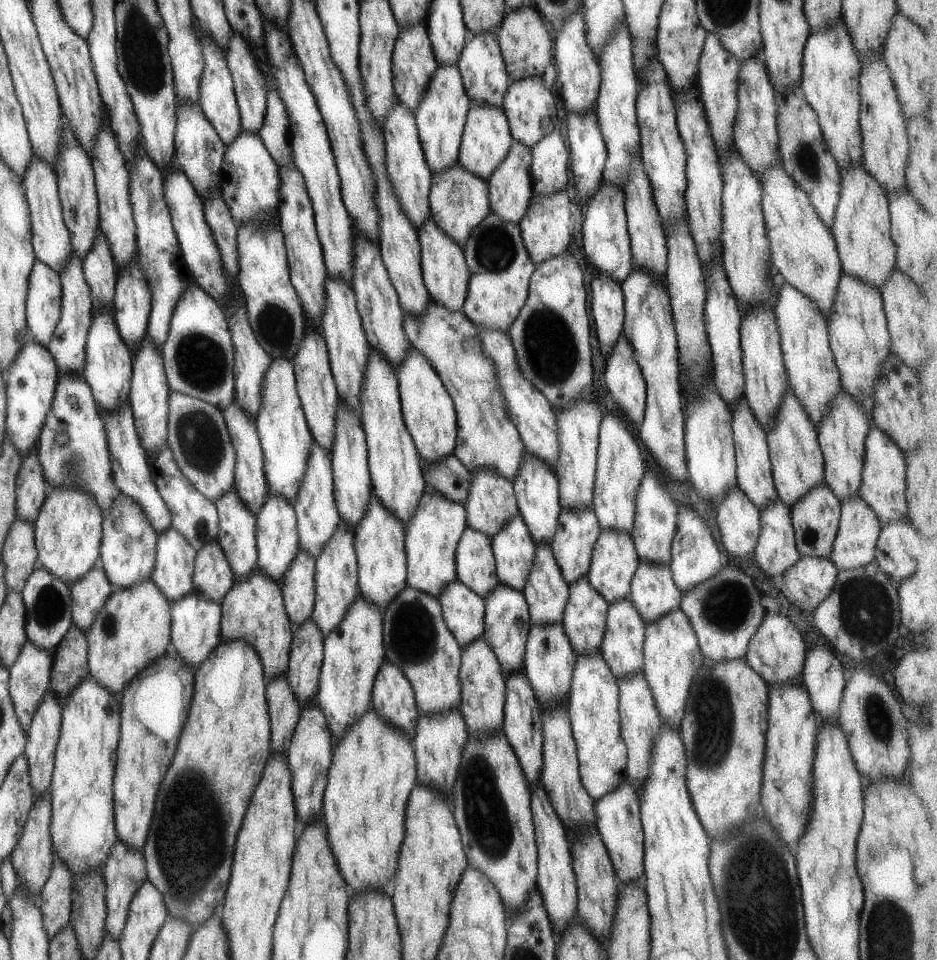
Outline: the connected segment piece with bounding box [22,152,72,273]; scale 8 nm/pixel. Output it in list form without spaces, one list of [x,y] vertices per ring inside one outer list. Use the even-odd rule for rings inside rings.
[[[31,152],[31,162],[27,164],[27,172],[23,172],[22,186],[25,188],[26,201],[30,209],[33,248],[37,262],[42,262],[45,266],[49,266],[53,272],[57,273],[65,266],[65,262],[67,262],[67,258],[71,254],[72,246],[69,233],[62,218],[53,168],[47,162],[43,162],[41,158],[37,158],[35,153]]]

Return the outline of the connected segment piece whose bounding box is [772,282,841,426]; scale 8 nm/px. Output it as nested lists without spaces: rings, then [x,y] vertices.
[[[785,282],[776,292],[776,302],[772,310],[780,339],[786,380],[816,426],[828,407],[828,401],[841,389],[839,374],[828,344],[826,314],[817,308],[813,300]]]

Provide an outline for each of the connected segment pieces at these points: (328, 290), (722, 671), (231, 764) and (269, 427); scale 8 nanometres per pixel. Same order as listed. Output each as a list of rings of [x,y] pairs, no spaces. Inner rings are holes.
[[[326,276],[323,282],[324,308],[320,317],[320,330],[326,345],[330,372],[337,395],[354,413],[359,413],[358,395],[360,376],[369,348],[362,330],[361,318],[357,313],[356,301],[350,286],[337,277]]]
[[[702,654],[703,666],[693,676],[687,692],[679,736],[685,749],[685,782],[697,818],[707,836],[719,838],[731,826],[747,820],[759,808],[760,786],[767,730],[767,693],[765,681],[747,666],[745,659],[713,662]]]
[[[222,640],[207,654],[205,662],[201,662],[194,672],[193,696],[191,696],[190,706],[187,712],[185,723],[183,724],[173,757],[168,765],[167,771],[163,774],[163,779],[159,782],[157,794],[155,794],[155,810],[153,810],[151,821],[147,830],[144,846],[141,849],[146,863],[146,880],[151,882],[159,892],[161,892],[168,916],[174,916],[187,921],[193,929],[201,926],[211,914],[217,911],[224,901],[225,891],[230,877],[230,868],[233,856],[233,847],[243,815],[247,810],[247,805],[255,785],[261,778],[261,772],[267,757],[270,755],[270,722],[268,717],[266,699],[266,680],[263,677],[263,667],[255,650],[244,640]]]
[[[272,359],[260,383],[260,404],[254,417],[255,431],[262,451],[263,473],[267,492],[283,496],[289,504],[295,500],[299,480],[304,472],[304,461],[312,440],[296,392],[292,362]]]

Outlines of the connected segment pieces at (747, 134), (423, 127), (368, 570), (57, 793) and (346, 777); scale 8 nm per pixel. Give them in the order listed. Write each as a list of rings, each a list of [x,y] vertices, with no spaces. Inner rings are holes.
[[[755,54],[740,62],[737,74],[736,104],[732,122],[732,144],[744,164],[757,178],[771,165],[779,165],[777,154],[777,136],[774,114],[774,88],[768,80],[769,75],[763,64],[763,58]]]
[[[456,64],[441,65],[428,79],[427,87],[412,112],[420,148],[429,171],[438,173],[457,161],[462,127],[470,101],[465,95],[462,79]]]
[[[369,494],[363,518],[355,524],[353,546],[356,556],[359,594],[363,600],[379,606],[385,606],[401,592],[406,584],[406,556],[404,552],[404,526],[387,510],[383,504]]]
[[[87,676],[74,686],[61,706],[60,732],[54,751],[49,785],[51,788],[49,831],[54,852],[73,876],[88,873],[97,867],[102,868],[102,862],[117,840],[114,834],[112,779],[120,736],[120,698],[121,694],[110,692]]]
[[[371,706],[333,742],[321,800],[321,822],[329,850],[343,882],[349,884],[350,893],[351,888],[361,890],[369,884],[389,884],[403,838],[403,806],[415,774],[412,743],[397,726],[383,722]]]

